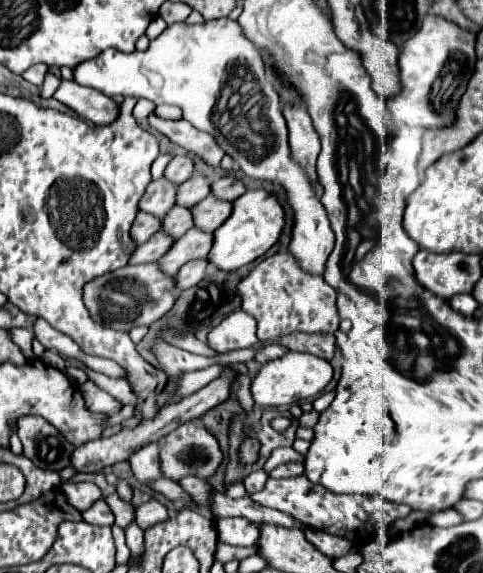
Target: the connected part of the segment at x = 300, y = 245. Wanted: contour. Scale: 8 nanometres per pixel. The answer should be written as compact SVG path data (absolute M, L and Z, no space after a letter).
M221 17L195 25L187 21L167 25L165 31L149 43L147 51L121 53L117 49L105 49L95 59L79 63L73 69L73 81L97 89L107 97L145 97L155 105L167 103L181 107L185 121L213 135L247 177L277 183L285 189L287 203L293 211L289 251L299 259L303 269L323 275L335 233L315 193L313 181L305 169L293 161L281 99L267 79L265 61L237 21Z

